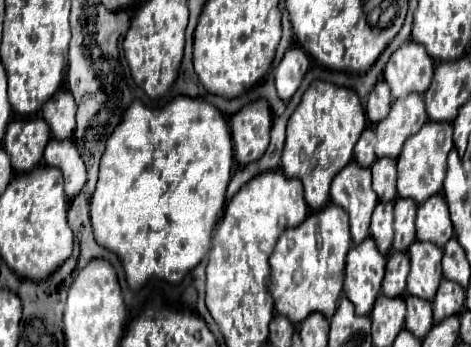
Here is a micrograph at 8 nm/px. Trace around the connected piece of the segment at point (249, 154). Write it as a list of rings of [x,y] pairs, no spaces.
[[[264,99],[242,107],[230,119],[230,133],[234,143],[234,157],[240,165],[258,161],[270,143],[272,111]]]

